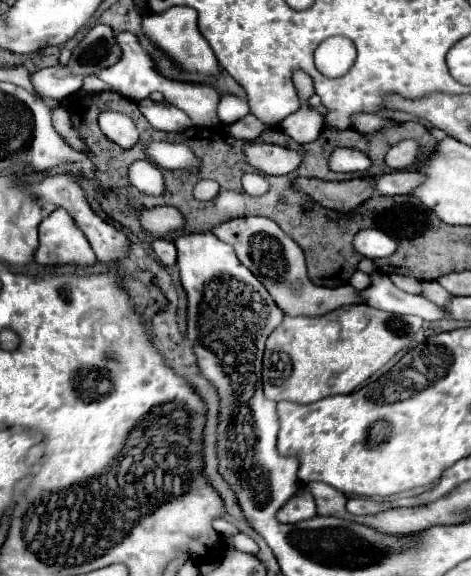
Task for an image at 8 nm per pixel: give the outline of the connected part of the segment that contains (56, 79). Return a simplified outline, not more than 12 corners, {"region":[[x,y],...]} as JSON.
{"region":[[95,24],[67,66],[31,74],[33,96],[65,100],[121,56],[115,32]]}

